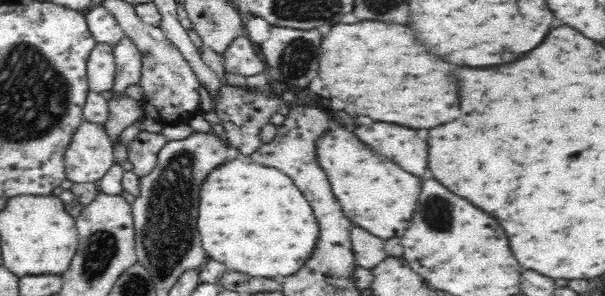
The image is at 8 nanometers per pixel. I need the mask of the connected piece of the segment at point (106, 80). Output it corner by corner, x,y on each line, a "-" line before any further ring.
96,43
86,61
86,74
89,90
97,93
110,90
116,72
114,47

